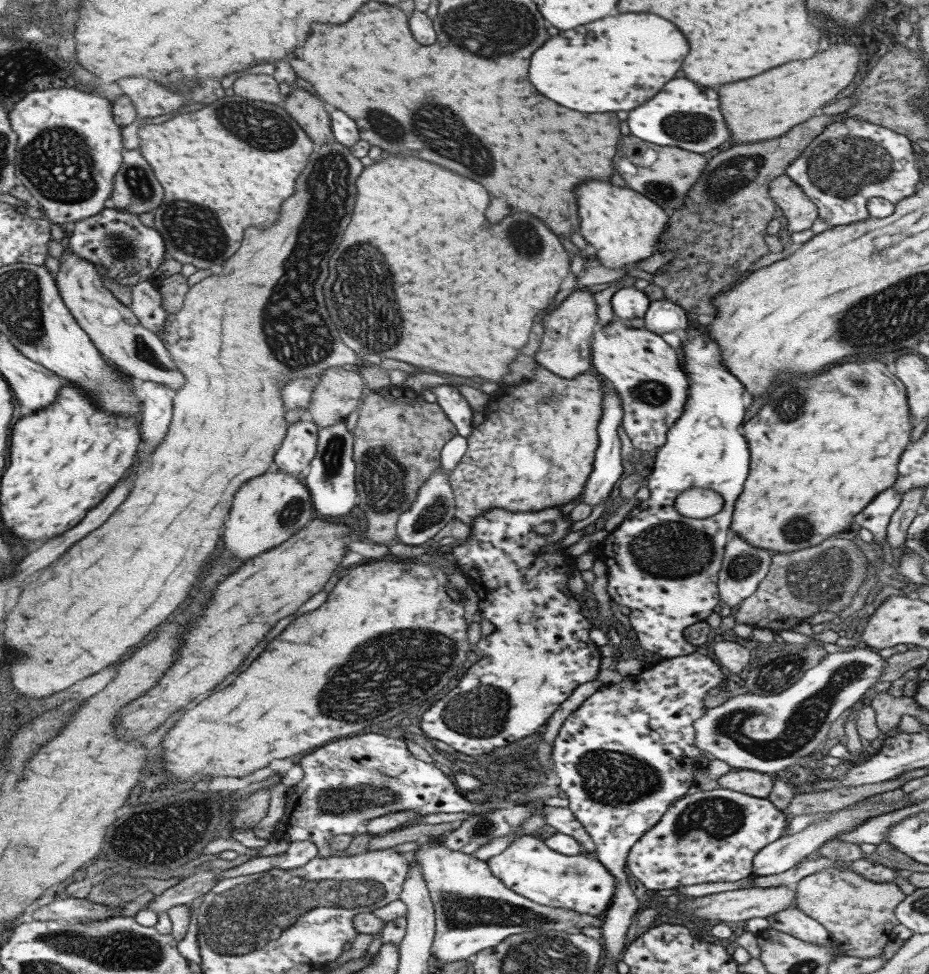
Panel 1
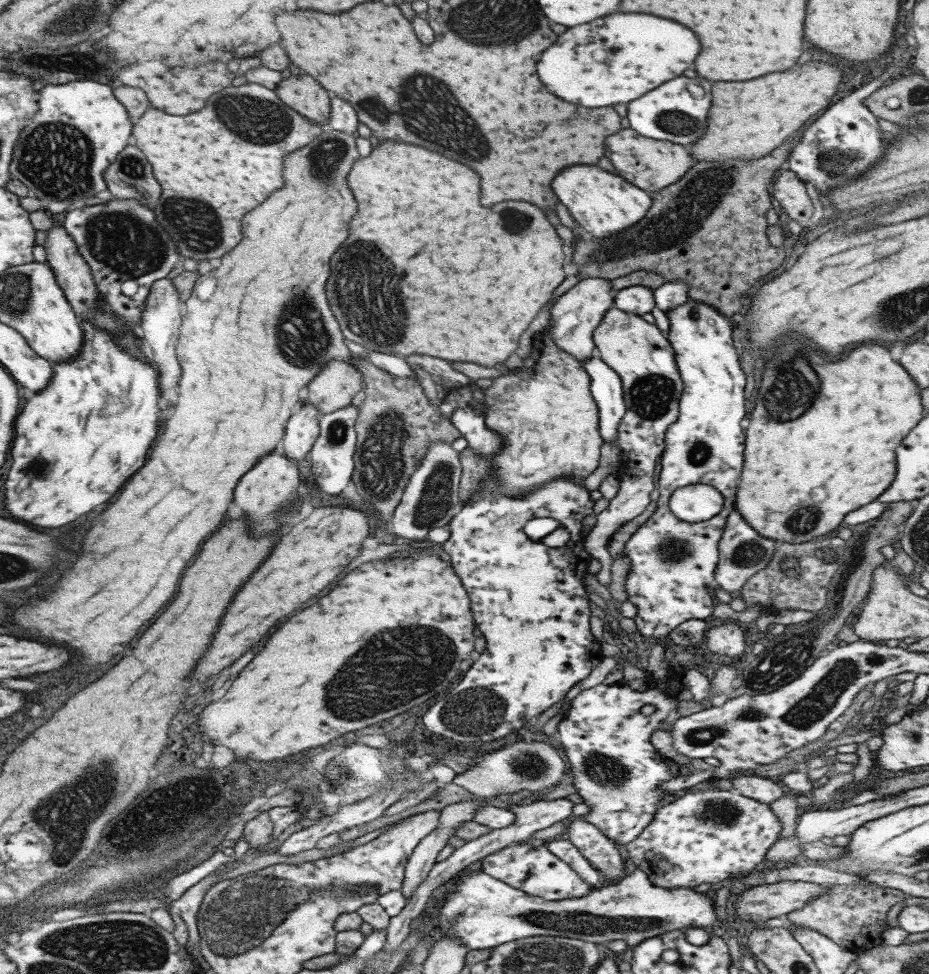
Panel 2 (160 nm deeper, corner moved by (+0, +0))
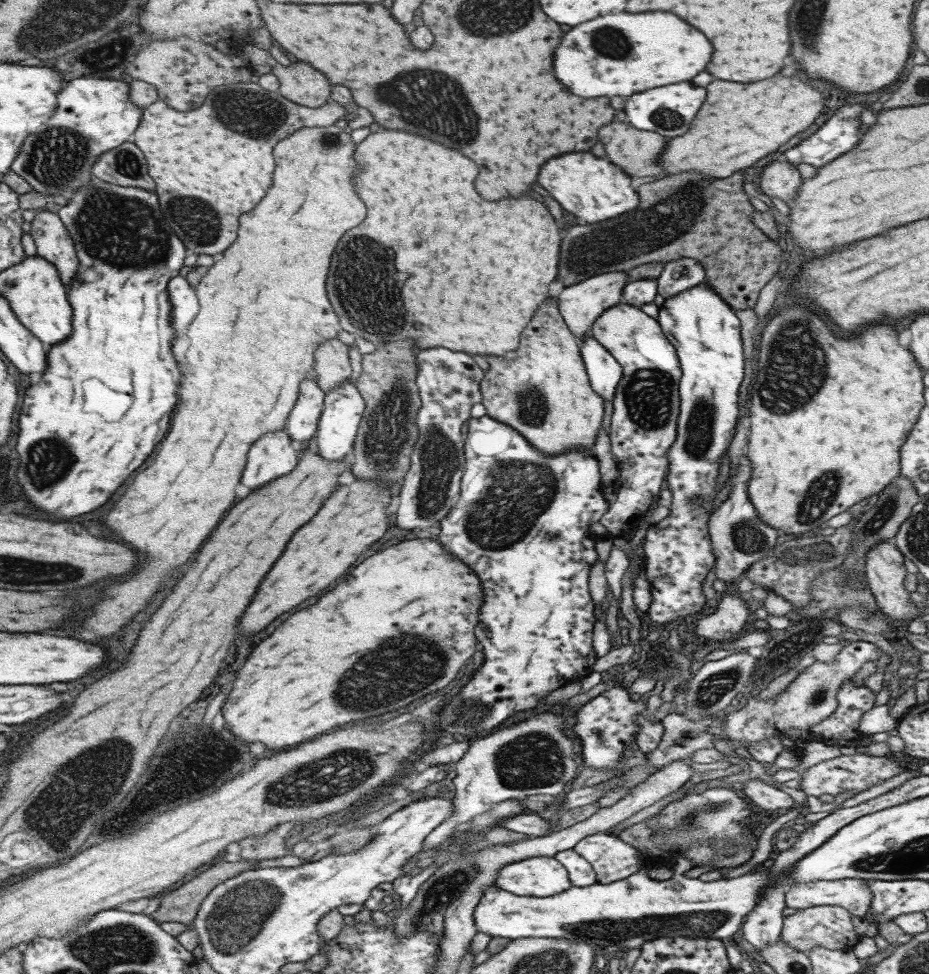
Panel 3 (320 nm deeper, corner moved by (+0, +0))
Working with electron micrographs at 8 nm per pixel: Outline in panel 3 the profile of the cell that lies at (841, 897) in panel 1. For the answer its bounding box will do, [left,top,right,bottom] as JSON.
[780,906,857,953]

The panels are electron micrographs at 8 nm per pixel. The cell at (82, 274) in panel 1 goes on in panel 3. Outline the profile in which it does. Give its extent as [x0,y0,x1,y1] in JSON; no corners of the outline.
[30,210,80,290]

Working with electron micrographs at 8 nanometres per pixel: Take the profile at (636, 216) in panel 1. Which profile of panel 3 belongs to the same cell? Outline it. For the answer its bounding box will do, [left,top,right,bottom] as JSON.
[537,151,638,224]

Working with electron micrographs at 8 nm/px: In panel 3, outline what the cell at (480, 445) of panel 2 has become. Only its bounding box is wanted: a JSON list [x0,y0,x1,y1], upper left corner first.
[436,415,608,741]

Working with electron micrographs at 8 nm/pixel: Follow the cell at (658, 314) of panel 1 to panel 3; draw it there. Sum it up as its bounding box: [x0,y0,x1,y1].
[656,258,705,300]

